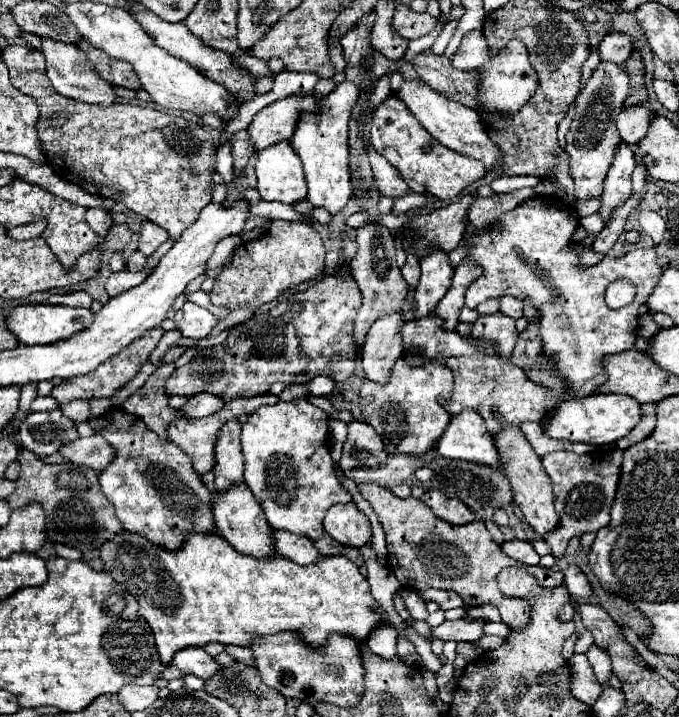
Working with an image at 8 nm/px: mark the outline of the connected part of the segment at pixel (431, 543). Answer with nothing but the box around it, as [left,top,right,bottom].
[359,484,563,630]

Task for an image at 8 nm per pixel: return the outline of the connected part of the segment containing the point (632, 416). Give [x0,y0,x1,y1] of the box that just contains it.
[545,394,641,444]

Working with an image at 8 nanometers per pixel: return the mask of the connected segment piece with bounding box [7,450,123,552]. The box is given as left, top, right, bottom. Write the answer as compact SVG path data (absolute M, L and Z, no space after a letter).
M21 450L17 460L21 472L15 480L15 492L7 498L9 506L19 508L29 502L39 502L47 514L47 536L51 542L91 552L123 530L113 504L101 494L97 472L91 468L77 464L47 464L29 450Z

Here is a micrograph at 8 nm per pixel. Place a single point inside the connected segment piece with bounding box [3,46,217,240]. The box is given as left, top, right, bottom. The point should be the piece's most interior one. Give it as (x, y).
(161, 166)

